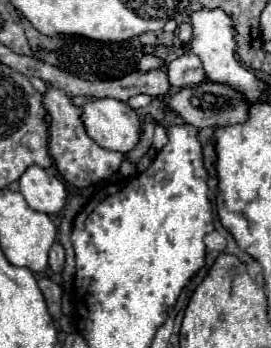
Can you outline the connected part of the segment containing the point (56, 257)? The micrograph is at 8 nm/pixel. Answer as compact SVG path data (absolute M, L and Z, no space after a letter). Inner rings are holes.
M54 242L50 248L50 268L52 272L62 272L64 268L64 248L60 242Z

